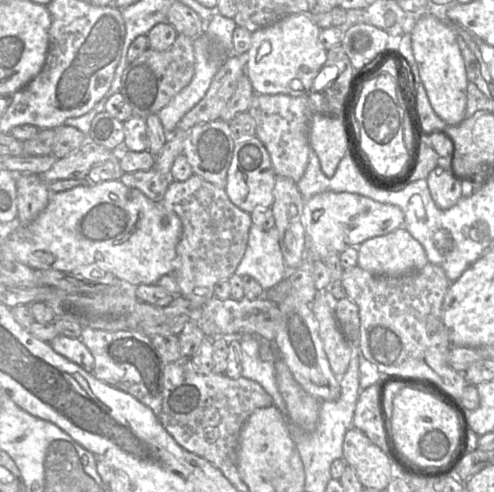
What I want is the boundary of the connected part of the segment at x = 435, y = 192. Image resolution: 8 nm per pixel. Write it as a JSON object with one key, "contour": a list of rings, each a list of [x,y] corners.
{"contour":[[[440,166],[428,174],[426,181],[431,198],[442,210],[451,208],[462,197],[461,182]]]}

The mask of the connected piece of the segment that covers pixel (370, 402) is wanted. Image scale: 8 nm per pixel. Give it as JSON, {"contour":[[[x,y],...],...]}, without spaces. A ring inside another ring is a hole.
{"contour":[[[385,382],[373,384],[359,393],[352,426],[362,431],[367,438],[385,454],[389,446],[383,414]]]}

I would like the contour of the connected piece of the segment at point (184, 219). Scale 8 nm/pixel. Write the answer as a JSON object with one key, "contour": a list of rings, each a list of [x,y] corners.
{"contour":[[[192,175],[185,181],[172,181],[160,201],[169,211],[174,212],[181,221],[182,235],[176,246],[173,275],[180,289],[180,296],[195,305],[204,305],[214,297],[214,286],[222,279],[229,279],[239,265],[248,242],[248,233],[252,225],[250,214],[235,206],[224,189],[219,189],[212,183],[197,175]]]}

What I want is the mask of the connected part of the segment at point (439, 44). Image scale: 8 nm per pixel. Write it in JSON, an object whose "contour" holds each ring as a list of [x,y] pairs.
{"contour":[[[425,13],[417,20],[410,35],[412,53],[418,67],[420,80],[425,88],[433,111],[447,125],[459,124],[465,117],[467,101],[466,89],[469,82],[466,76],[464,61],[456,40],[456,36],[459,34],[455,33],[430,13]]]}

